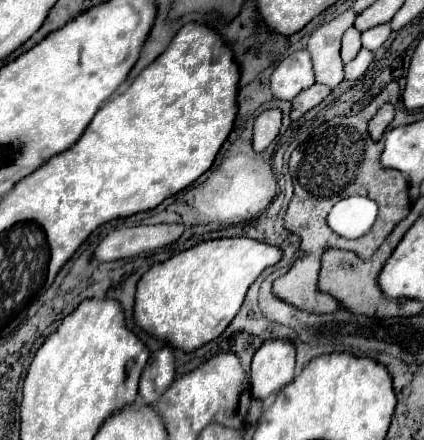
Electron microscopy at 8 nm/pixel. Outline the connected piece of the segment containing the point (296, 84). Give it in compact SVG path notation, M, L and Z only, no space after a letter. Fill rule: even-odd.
M307 50L287 56L271 74L271 94L285 102L291 102L303 88L313 84L315 78Z

